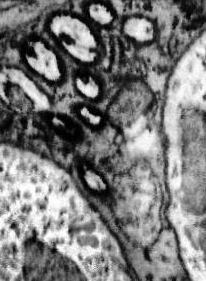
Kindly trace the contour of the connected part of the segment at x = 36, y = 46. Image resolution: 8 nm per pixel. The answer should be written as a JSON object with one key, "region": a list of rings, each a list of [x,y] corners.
{"region":[[[27,39],[25,41],[25,51],[23,51],[23,59],[27,63],[27,67],[31,71],[35,71],[37,75],[41,75],[43,79],[51,81],[51,83],[59,83],[63,77],[63,69],[59,63],[59,57],[53,49],[49,49],[41,39]]]}

